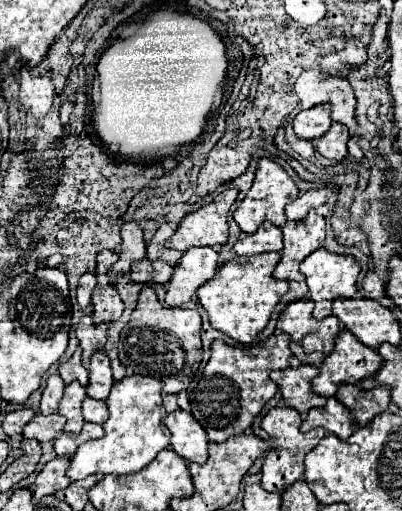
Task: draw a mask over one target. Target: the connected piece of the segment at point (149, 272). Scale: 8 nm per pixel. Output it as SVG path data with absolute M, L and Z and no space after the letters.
M142 260L142 266L140 266L140 282L142 284L166 284L172 276L174 268L168 266L166 262L158 260L158 262L150 262L150 260Z

